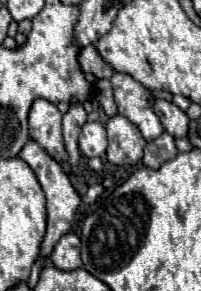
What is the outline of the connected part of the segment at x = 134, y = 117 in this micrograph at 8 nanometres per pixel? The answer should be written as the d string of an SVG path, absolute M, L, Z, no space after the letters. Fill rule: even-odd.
M113 73L111 85L119 113L133 121L147 141L157 139L163 133L163 125L147 103L147 97L151 93L127 73Z

